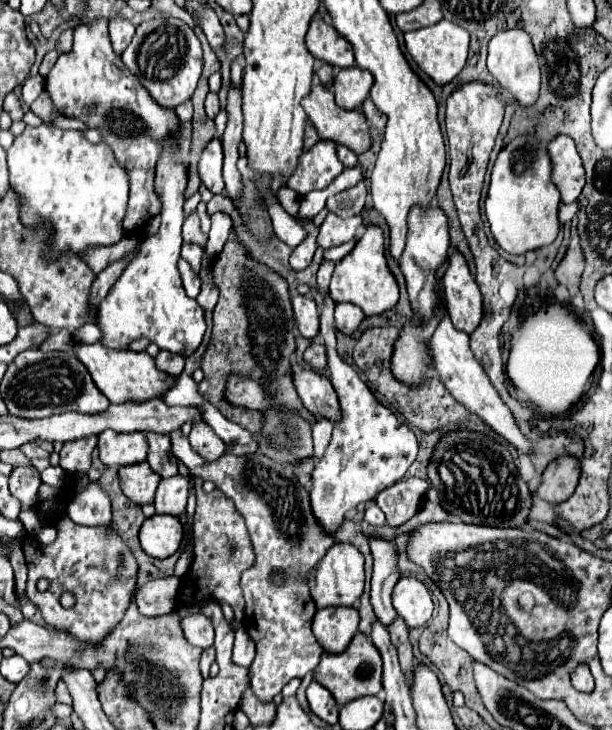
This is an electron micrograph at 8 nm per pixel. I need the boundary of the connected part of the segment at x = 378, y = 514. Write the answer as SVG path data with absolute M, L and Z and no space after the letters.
M370 505L370 507L366 509L364 521L366 521L366 523L370 523L370 525L384 525L384 523L386 523L386 517L384 517L384 513L382 513L382 509L380 509L380 507Z

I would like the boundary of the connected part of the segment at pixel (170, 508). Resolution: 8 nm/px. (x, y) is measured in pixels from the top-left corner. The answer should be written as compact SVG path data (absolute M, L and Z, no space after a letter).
M174 475L160 481L154 499L156 513L168 513L178 517L186 511L186 501L188 501L188 477Z

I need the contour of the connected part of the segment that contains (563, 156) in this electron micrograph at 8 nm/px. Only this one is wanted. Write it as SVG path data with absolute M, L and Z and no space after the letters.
M556 135L546 145L546 151L552 159L552 181L562 193L562 201L576 201L584 187L584 167L574 141L566 135Z

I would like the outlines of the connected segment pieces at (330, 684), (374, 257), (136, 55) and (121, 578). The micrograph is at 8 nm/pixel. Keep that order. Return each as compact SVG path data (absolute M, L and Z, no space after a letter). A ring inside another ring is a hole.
M356 633L346 651L338 655L322 653L320 665L314 669L314 679L334 695L338 705L346 705L358 697L378 695L382 691L382 659L374 643L366 635Z
M368 227L356 247L336 265L330 281L330 297L336 303L358 305L368 317L382 315L398 303L398 283L388 269L388 261L384 257L384 237L380 227Z
M154 17L140 23L136 27L132 43L122 53L122 61L140 79L140 83L148 89L158 105L172 109L192 97L204 67L198 37L190 29L190 25L174 17Z
M60 515L54 523L58 537L52 545L42 545L34 537L22 539L22 549L28 563L26 595L34 605L38 605L44 621L50 627L66 629L78 641L98 643L110 633L114 623L118 623L126 611L136 591L134 585L138 563L114 527L80 527L66 515ZM40 577L50 581L46 591L36 589ZM66 591L76 597L76 603L70 609L60 605L60 597Z

